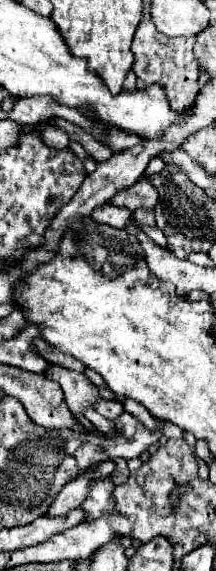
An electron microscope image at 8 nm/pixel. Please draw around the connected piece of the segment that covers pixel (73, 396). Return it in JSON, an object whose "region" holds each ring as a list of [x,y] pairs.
{"region":[[[49,365],[47,371],[49,371],[47,377],[61,385],[65,401],[73,413],[81,413],[83,409],[93,409],[93,403],[99,399],[97,387],[83,373],[67,371],[59,365]]]}

